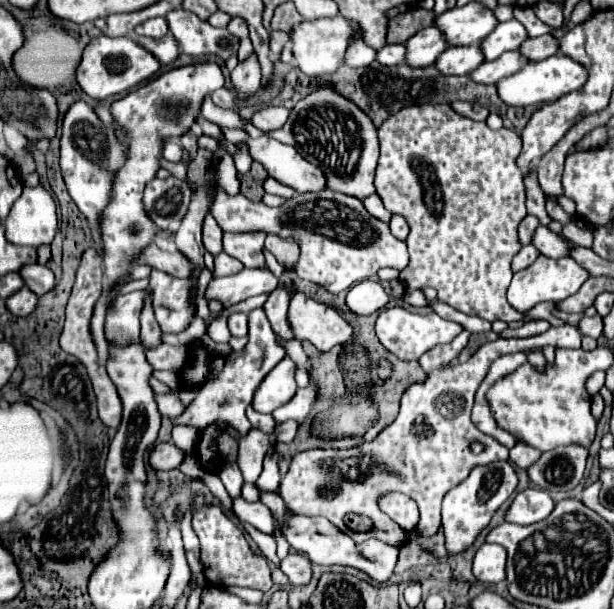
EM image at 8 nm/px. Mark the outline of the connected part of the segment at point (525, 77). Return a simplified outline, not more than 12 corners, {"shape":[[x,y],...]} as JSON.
{"shape":[[560,53],[496,83],[512,107],[580,89],[588,71]]}

